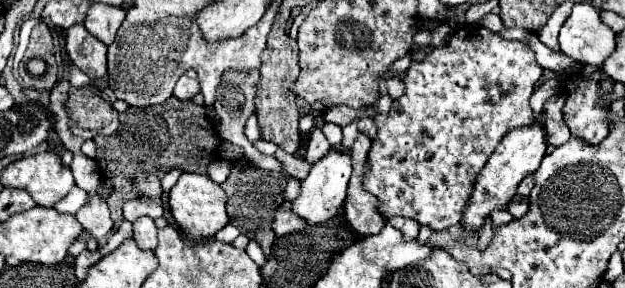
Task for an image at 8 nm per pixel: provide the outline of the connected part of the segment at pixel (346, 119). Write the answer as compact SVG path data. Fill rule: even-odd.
M337 105L337 107L327 109L327 111L323 113L323 117L325 117L325 121L329 121L329 123L335 123L335 125L345 127L345 125L349 125L349 123L357 117L357 111L355 111L353 107L347 107L347 105Z

